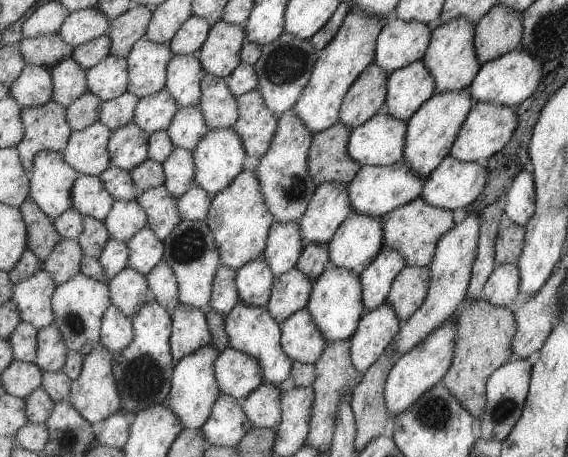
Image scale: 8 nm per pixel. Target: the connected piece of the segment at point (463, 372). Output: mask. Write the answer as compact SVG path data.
M484 299L464 304L456 317L456 353L452 367L443 379L443 384L462 405L472 413L474 418L482 417L488 405L488 385L486 381L494 371L509 362L521 358L512 351L512 343L518 332L518 323L514 309L497 307Z

